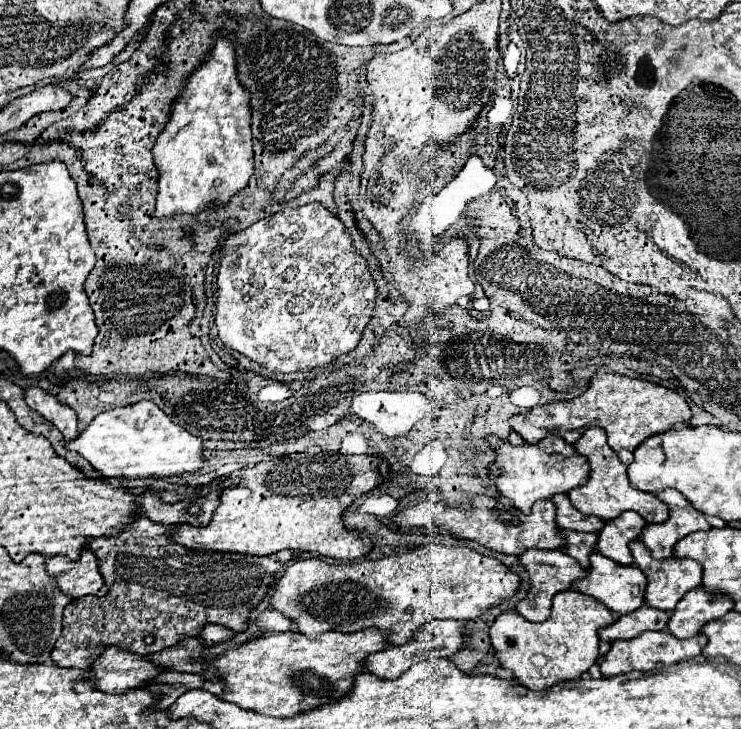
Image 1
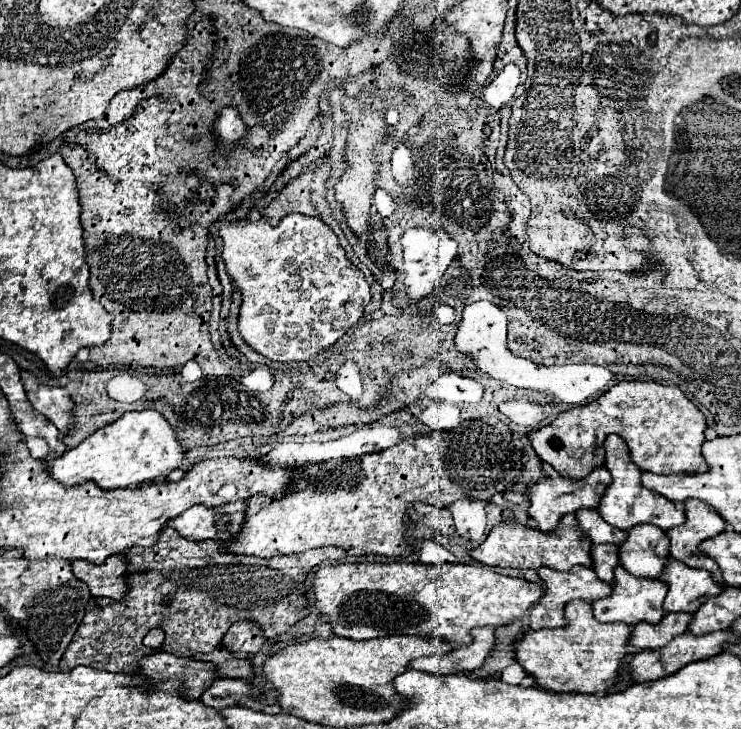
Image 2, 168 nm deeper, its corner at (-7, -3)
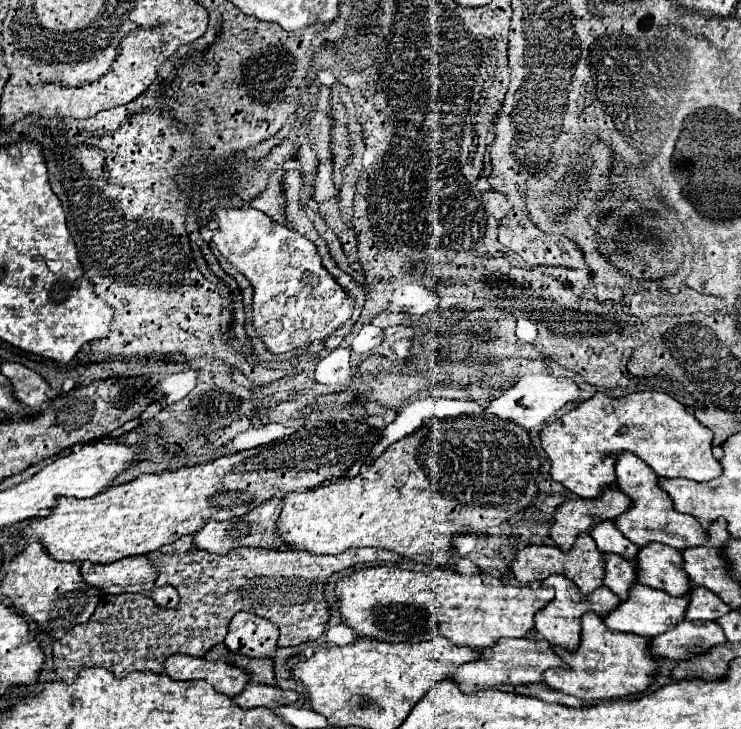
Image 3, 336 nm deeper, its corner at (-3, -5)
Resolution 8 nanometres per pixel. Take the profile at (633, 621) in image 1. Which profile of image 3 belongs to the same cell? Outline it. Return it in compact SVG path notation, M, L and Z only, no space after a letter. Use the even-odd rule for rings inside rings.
M679 621L671 631L657 635L649 641L649 651L673 661L685 659L699 651L707 651L713 645L725 643L721 627L713 621Z

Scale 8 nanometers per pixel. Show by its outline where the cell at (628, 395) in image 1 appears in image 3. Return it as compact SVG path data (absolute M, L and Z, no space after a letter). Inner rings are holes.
M603 391L595 393L591 399L579 403L575 409L547 425L539 433L541 445L551 459L549 475L575 495L583 499L595 499L599 497L601 489L605 485L615 483L615 457L619 451L627 449L635 453L639 459L643 459L657 477L685 477L695 481L711 481L721 475L719 461L713 457L711 439L713 433L705 425L701 425L693 413L689 413L677 399L673 399L667 393L659 391L641 391L641 393L629 393L625 397L611 397Z

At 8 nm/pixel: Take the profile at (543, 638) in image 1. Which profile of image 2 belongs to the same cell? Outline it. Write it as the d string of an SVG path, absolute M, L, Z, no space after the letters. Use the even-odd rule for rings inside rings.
M571 601L565 609L567 625L559 629L527 631L515 645L517 661L533 675L539 687L553 693L605 693L619 681L619 667L627 655L627 643L631 637L629 625L623 623L599 623L591 613L591 603Z

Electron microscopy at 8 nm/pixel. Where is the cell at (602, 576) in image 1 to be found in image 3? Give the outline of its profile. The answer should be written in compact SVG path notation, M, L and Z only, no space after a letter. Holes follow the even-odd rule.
M641 583L631 585L629 597L621 601L613 611L609 611L603 617L603 623L613 629L613 631L623 631L623 633L635 633L643 637L655 637L679 623L683 619L683 611L687 609L687 599L685 597L673 597L667 591L659 591L653 587L643 587Z

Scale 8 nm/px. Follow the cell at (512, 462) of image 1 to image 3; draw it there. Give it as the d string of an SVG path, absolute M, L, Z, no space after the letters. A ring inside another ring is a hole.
M603 487L597 499L573 499L561 503L555 509L553 525L549 527L549 537L557 543L561 551L569 551L575 543L575 537L581 531L589 531L591 525L599 521L611 521L621 515L631 505L625 493L619 489Z

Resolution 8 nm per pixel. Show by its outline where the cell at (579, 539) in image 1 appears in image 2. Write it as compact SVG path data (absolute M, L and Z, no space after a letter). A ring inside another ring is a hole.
M593 545L591 557L593 557L593 569L597 573L599 579L607 581L609 585L613 585L615 577L613 571L619 565L619 547L615 545Z

